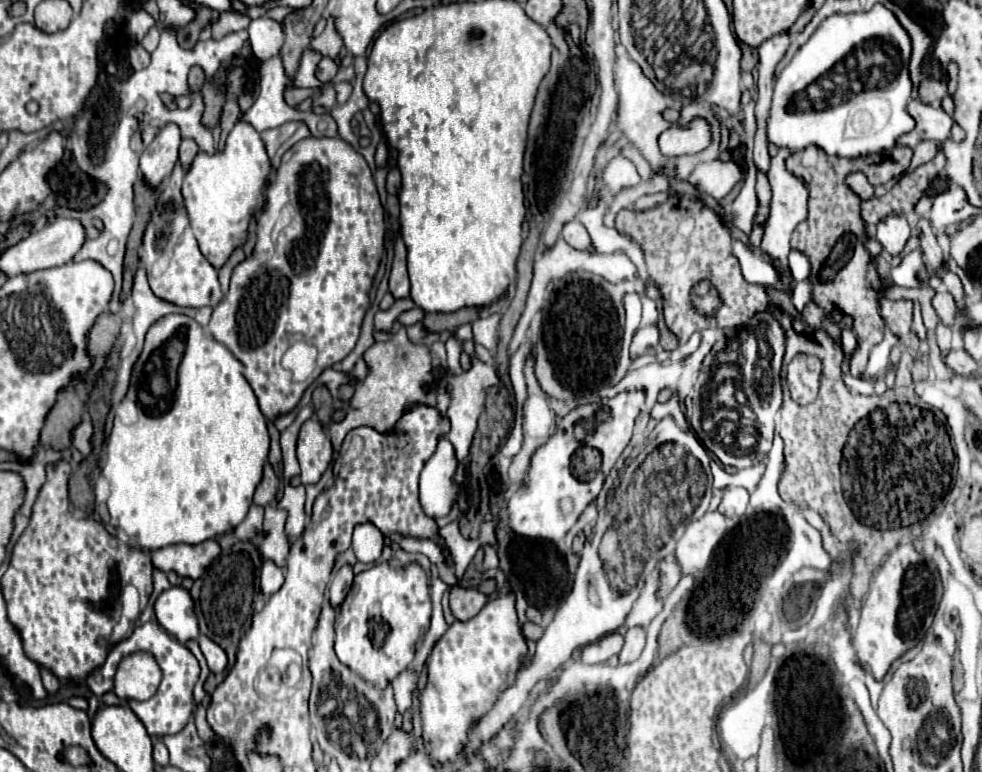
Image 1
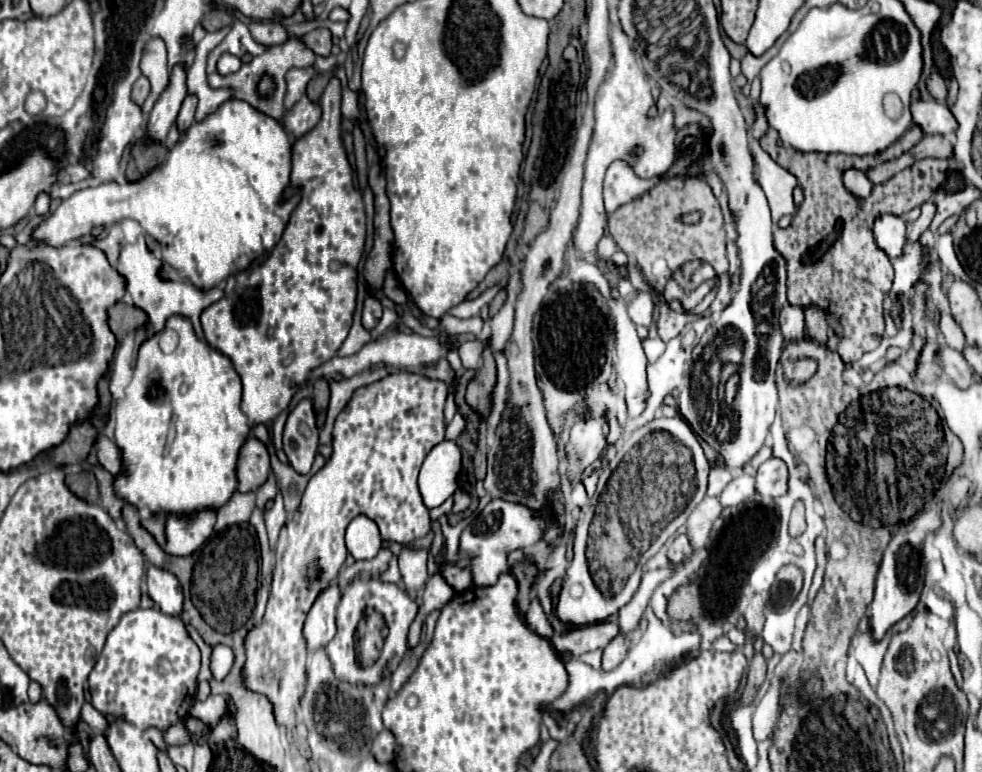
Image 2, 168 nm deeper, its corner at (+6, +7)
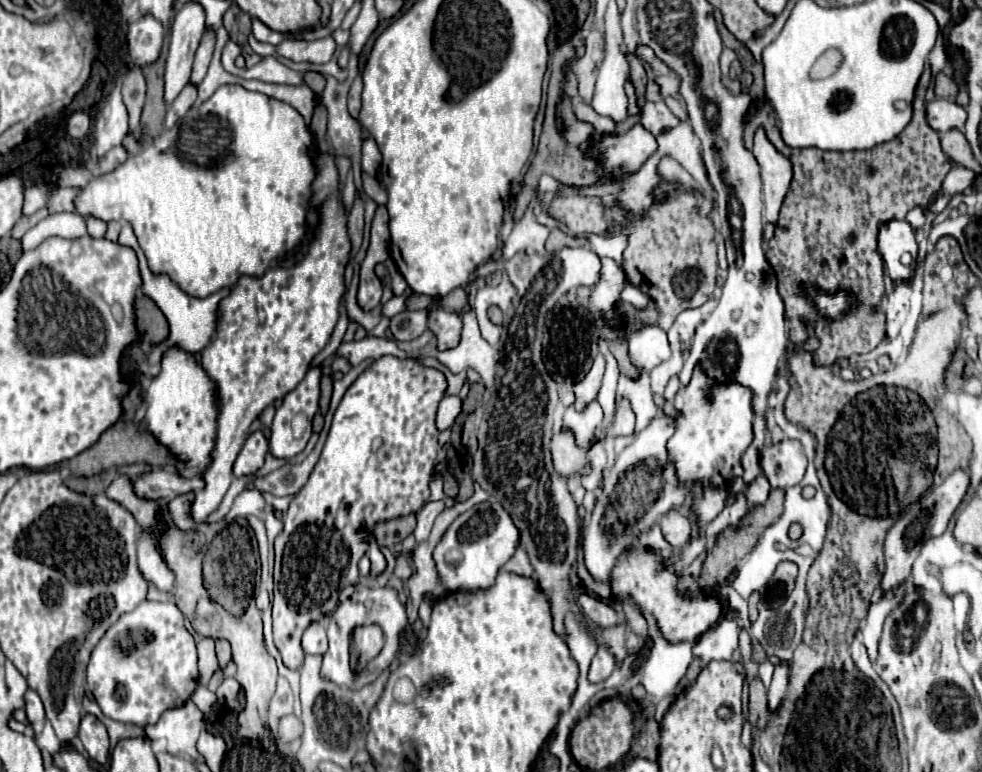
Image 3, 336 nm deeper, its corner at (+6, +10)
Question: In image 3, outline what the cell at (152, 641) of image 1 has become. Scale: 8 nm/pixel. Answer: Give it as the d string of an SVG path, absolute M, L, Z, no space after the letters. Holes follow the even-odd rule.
M142 601L132 613L122 615L92 651L88 663L88 689L92 691L102 713L110 719L152 725L166 709L184 705L198 683L198 653L194 637L184 627L184 615L176 603ZM132 631L146 631L150 641L136 647L122 647L120 639Z

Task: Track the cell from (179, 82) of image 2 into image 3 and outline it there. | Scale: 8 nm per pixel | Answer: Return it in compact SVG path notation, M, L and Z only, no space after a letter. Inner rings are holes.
M192 1L188 5L182 5L174 19L166 57L166 73L164 73L166 105L170 105L180 95L180 89L188 85L196 45L200 45L202 35L204 35L204 9L200 7L200 3Z

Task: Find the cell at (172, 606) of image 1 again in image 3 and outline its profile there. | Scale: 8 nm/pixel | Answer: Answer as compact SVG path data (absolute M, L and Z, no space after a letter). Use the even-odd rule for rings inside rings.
M142 533L138 539L138 569L144 579L160 591L174 589L174 573L166 567L162 553L156 547L156 533Z

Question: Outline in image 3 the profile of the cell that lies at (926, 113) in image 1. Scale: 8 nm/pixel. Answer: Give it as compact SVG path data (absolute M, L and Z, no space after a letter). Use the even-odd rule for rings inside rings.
M936 97L926 105L926 119L928 119L928 125L938 133L946 133L950 129L962 131L966 123L966 111L950 99Z

